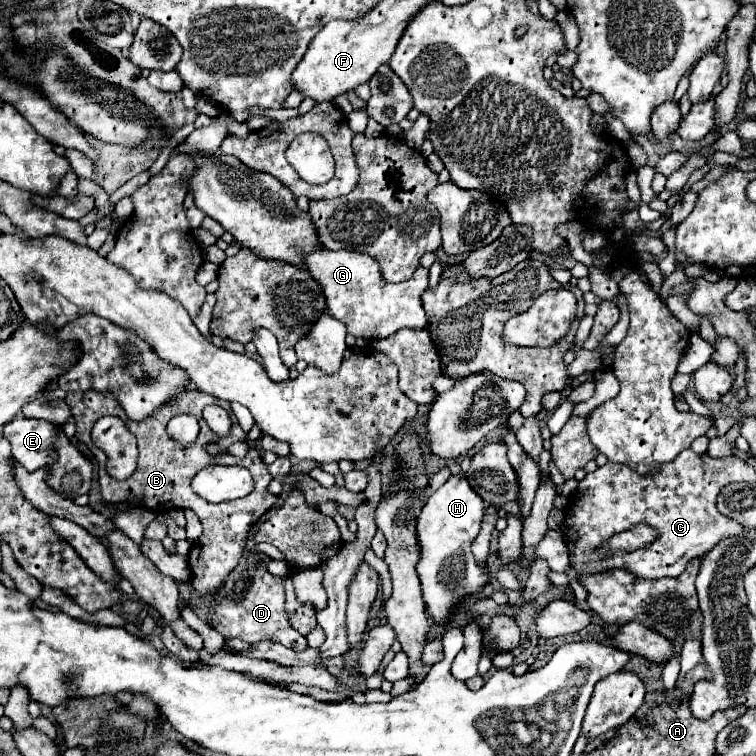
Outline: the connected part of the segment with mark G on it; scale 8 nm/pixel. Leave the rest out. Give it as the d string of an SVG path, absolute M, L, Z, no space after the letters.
M319 248L307 254L305 270L323 286L329 314L347 326L347 334L365 340L379 340L391 336L399 328L425 328L427 314L421 304L421 294L427 288L429 270L419 266L415 274L399 284L383 282L379 264L367 254L355 254L349 250L331 252Z

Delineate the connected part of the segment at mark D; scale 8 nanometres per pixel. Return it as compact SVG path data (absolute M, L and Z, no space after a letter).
M257 568L253 578L249 580L249 586L243 590L243 598L235 598L233 594L217 596L213 598L209 606L209 618L211 628L215 628L225 640L243 640L247 644L257 644L261 640L279 642L295 652L301 652L307 648L305 636L301 636L289 622L289 614L285 610L285 588L281 576L273 576L267 572L267 568Z

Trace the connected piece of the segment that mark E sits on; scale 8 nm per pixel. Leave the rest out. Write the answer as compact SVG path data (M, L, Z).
M13 418L3 426L3 436L11 444L11 456L33 472L55 462L53 436L57 426L47 420Z

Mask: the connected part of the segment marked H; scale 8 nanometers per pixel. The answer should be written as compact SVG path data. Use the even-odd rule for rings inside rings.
M451 476L439 490L435 490L421 510L417 520L417 538L421 546L421 560L417 574L423 586L423 598L431 618L437 624L449 620L451 608L467 594L475 594L489 582L487 568L481 568L473 554L471 542L479 534L483 518L483 500L469 486L465 476Z

